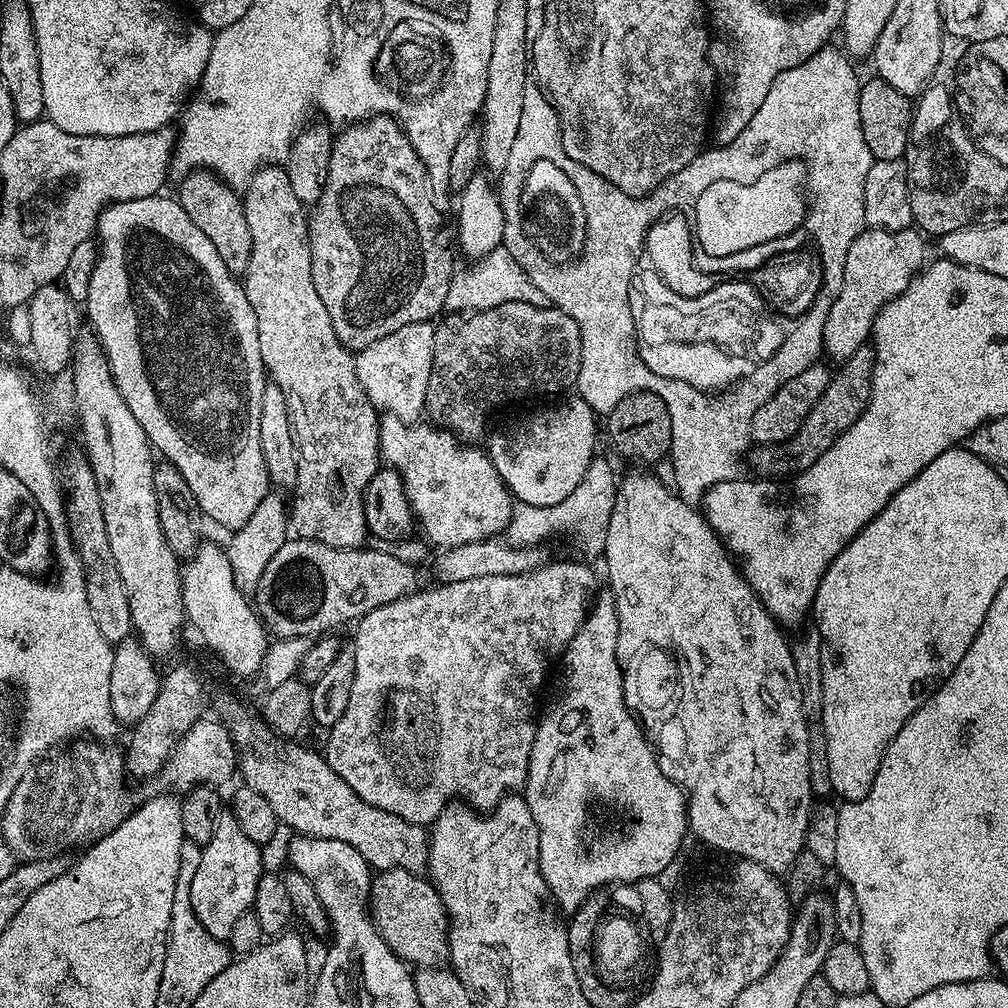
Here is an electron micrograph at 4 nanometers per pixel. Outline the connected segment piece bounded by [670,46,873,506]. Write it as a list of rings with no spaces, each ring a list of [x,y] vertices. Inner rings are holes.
[[[832,47],[820,48],[806,62],[774,78],[770,94],[766,94],[756,115],[760,116],[760,154],[766,154],[770,164],[774,164],[778,170],[756,182],[756,188],[740,186],[740,194],[750,196],[734,194],[734,208],[738,208],[736,202],[742,200],[742,208],[750,208],[750,214],[746,210],[744,222],[740,220],[740,224],[728,224],[728,228],[738,230],[718,230],[722,232],[722,240],[714,246],[708,244],[702,247],[710,255],[728,256],[738,250],[782,237],[801,227],[804,222],[813,245],[816,244],[820,252],[818,260],[822,281],[820,291],[812,303],[814,310],[807,310],[810,318],[806,318],[806,322],[796,320],[800,332],[796,332],[792,340],[787,340],[788,344],[782,342],[784,352],[775,352],[765,364],[758,365],[751,376],[725,391],[721,400],[712,401],[707,391],[694,386],[684,388],[684,424],[676,424],[676,465],[670,468],[670,475],[676,495],[693,506],[699,505],[704,495],[718,482],[739,480],[745,475],[754,414],[783,384],[790,382],[790,378],[798,378],[802,370],[821,359],[822,354],[819,352],[804,352],[804,336],[808,336],[808,340],[812,340],[812,336],[822,336],[816,328],[824,331],[830,306],[834,306],[845,280],[846,257],[850,247],[867,227],[865,182],[873,157],[864,140],[860,120],[861,83],[852,69],[853,61],[839,47]],[[799,155],[806,156],[810,162],[812,203],[808,209],[800,204],[798,194],[798,182],[802,174],[784,172],[786,168],[792,172],[792,168],[798,166],[798,162],[792,164],[792,158]],[[828,268],[840,268],[840,274],[830,274],[828,278]]]

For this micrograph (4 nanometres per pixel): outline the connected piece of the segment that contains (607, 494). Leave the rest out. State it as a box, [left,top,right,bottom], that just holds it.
[506,458,616,568]

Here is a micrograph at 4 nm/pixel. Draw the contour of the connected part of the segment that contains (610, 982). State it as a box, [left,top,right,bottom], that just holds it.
[588,910,660,1006]

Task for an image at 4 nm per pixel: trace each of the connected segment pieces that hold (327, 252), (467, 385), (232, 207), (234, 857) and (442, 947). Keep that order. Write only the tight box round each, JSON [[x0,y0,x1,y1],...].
[[308,116,454,350],[424,303,582,442],[179,170,252,278],[190,814,265,942],[368,868,448,969]]

